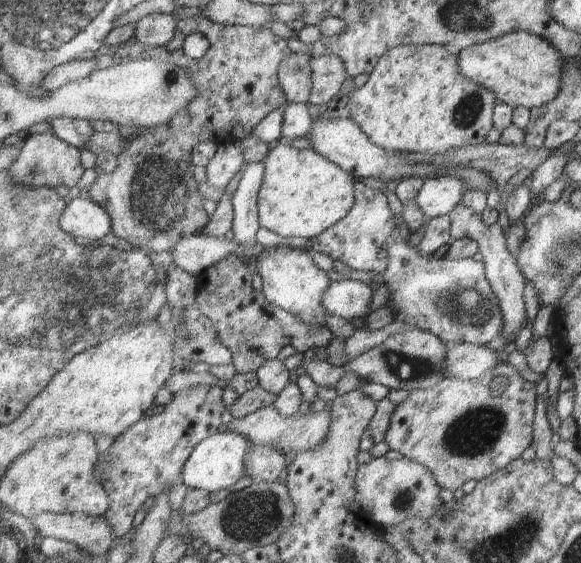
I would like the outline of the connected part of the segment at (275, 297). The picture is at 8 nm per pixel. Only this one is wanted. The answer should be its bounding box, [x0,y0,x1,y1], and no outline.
[254,246,330,326]

